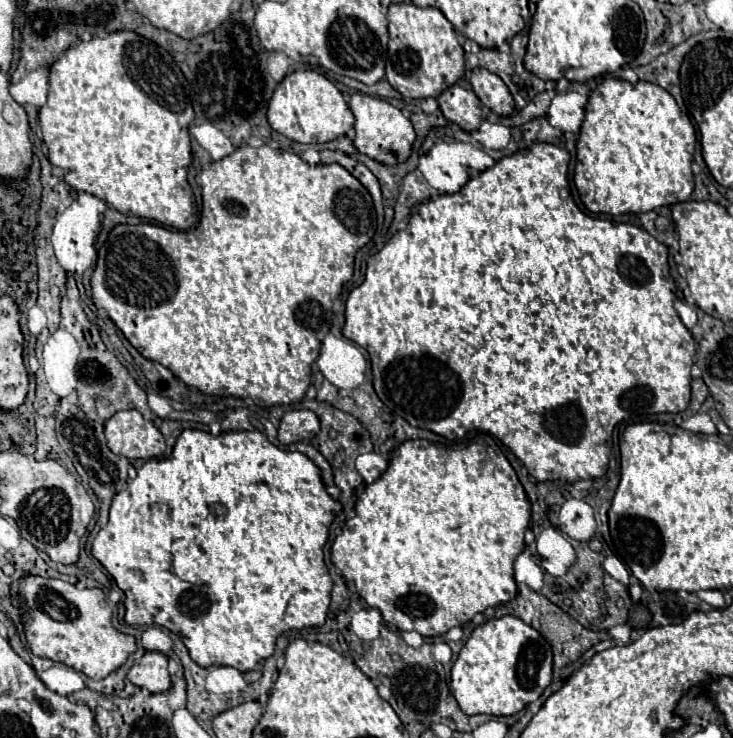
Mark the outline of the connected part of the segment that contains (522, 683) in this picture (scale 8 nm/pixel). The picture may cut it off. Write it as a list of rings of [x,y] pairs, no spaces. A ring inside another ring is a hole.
[[[517,616],[487,620],[477,626],[451,668],[451,692],[467,714],[513,716],[535,702],[553,678],[551,644]]]

